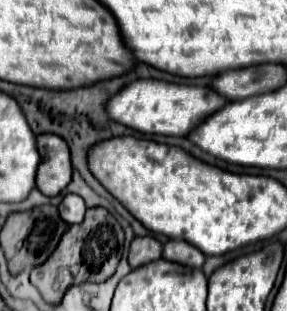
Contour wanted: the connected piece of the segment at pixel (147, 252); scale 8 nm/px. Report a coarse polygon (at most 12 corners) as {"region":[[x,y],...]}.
{"region":[[135,236],[129,248],[131,268],[161,258],[153,236]]}

